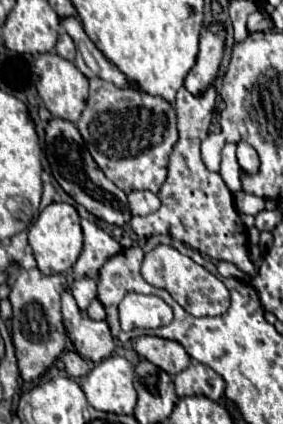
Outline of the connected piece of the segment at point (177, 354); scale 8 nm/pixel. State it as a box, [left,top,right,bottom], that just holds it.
[134,336,192,376]

